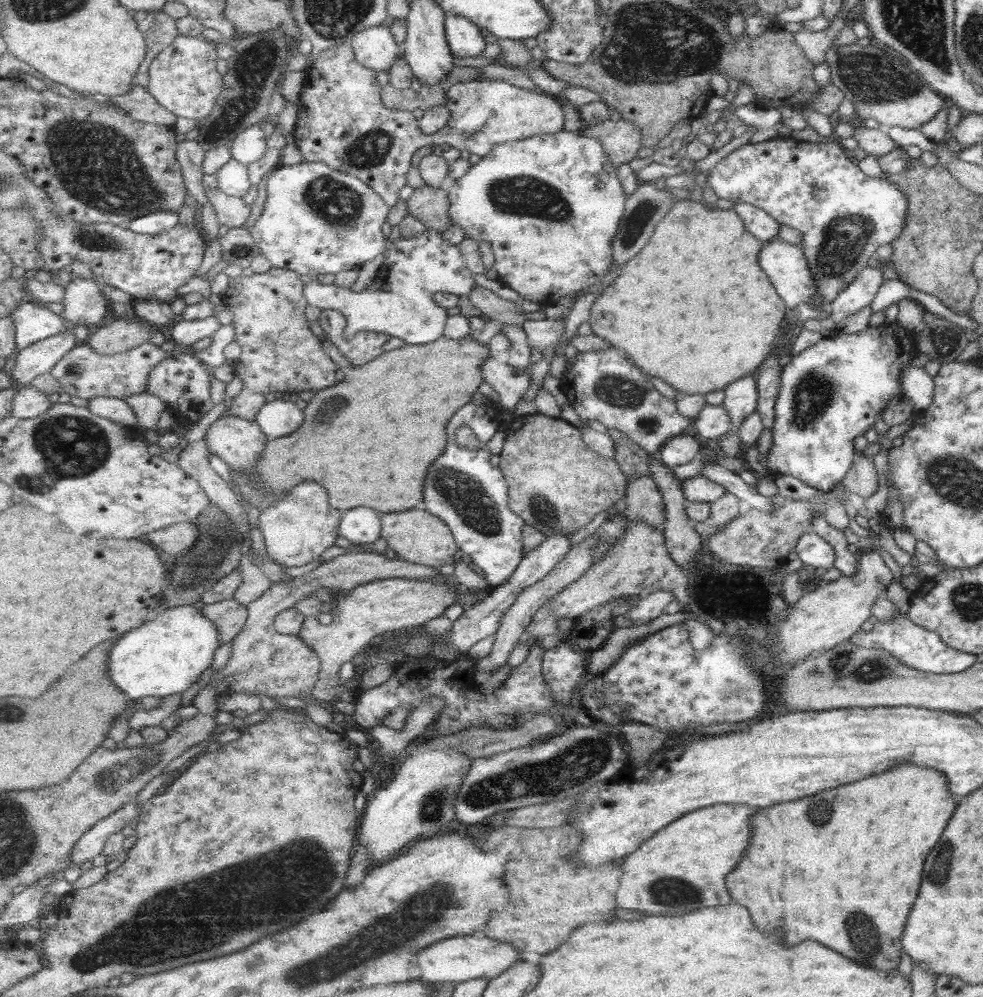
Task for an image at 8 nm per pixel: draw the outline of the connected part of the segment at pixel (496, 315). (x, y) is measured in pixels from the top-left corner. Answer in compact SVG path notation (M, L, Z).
M477 286L469 296L471 302L480 309L484 316L491 320L513 325L525 326L530 320L530 314L524 312L518 303L502 298L500 294L485 288Z

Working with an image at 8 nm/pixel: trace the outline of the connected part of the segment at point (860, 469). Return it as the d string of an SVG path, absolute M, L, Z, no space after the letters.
M856 452L853 459L849 472L837 489L841 487L842 491L850 493L852 497L862 496L866 500L878 489L877 471L873 461L863 453Z

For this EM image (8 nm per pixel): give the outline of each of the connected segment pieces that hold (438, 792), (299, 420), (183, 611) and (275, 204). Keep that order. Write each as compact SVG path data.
M436 748L428 752L414 753L413 756L402 764L396 773L393 781L386 786L378 786L376 793L367 800L364 814L360 818L361 826L358 836L357 848L366 848L373 854L375 866L380 863L388 864L402 852L412 848L415 844L420 844L422 840L434 838L450 830L450 824L458 819L457 794L461 791L461 786L465 783L465 776L473 770L476 758L471 758L465 750L459 748Z
M289 397L268 402L255 421L262 426L262 432L271 438L280 439L292 435L305 422L306 414Z
M182 605L163 609L152 621L127 632L115 644L110 657L111 679L114 679L120 689L129 694L130 699L146 698L146 696L164 697L172 694L191 696L210 675L210 668L216 660L216 650L220 645L221 632L218 627L196 606Z
M306 161L302 164L295 164L294 166L279 166L275 168L272 174L267 179L267 201L265 202L265 209L261 217L255 223L251 230L255 241L262 249L262 254L266 255L272 262L274 267L285 268L288 270L294 269L301 275L314 277L318 274L340 274L341 272L349 271L350 269L360 269L362 264L372 262L379 256L388 253L391 245L388 237L384 234L384 224L388 222L390 216L391 206L361 177L353 174L342 173L341 170L332 169L326 162L310 162Z

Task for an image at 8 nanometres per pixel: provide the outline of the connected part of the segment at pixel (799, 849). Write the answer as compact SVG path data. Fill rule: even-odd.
M903 762L879 774L860 780L860 784L843 784L831 788L832 792L823 790L794 802L758 809L752 817L753 831L748 852L730 872L726 882L730 882L727 888L730 888L732 898L754 912L754 920L758 920L762 932L770 932L770 928L774 930L778 926L784 930L786 946L800 944L802 940L816 940L834 948L842 956L850 956L850 960L893 972L897 970L903 952L900 940L904 924L918 896L922 880L920 872L926 860L924 856L928 856L932 846L940 840L956 802L950 794L945 774L938 774L933 768ZM868 930L874 932L872 940L866 940Z

